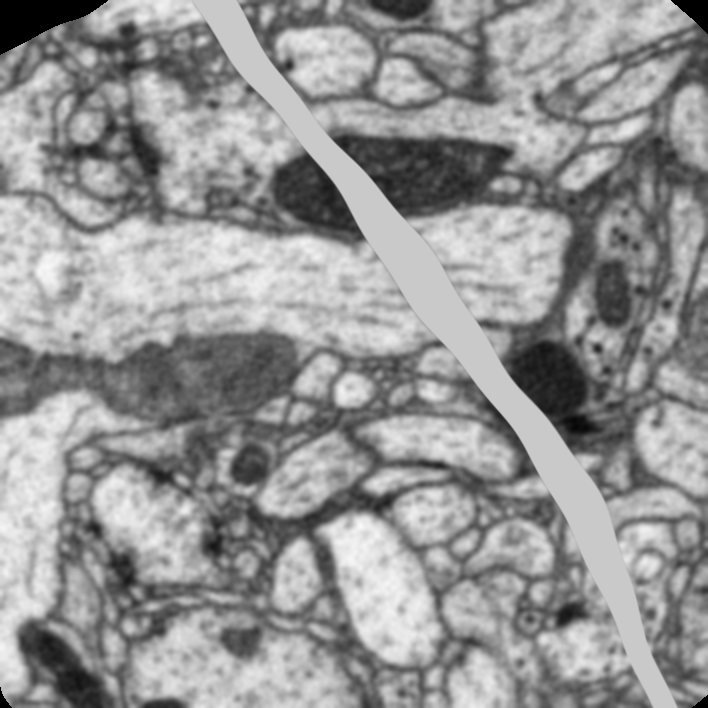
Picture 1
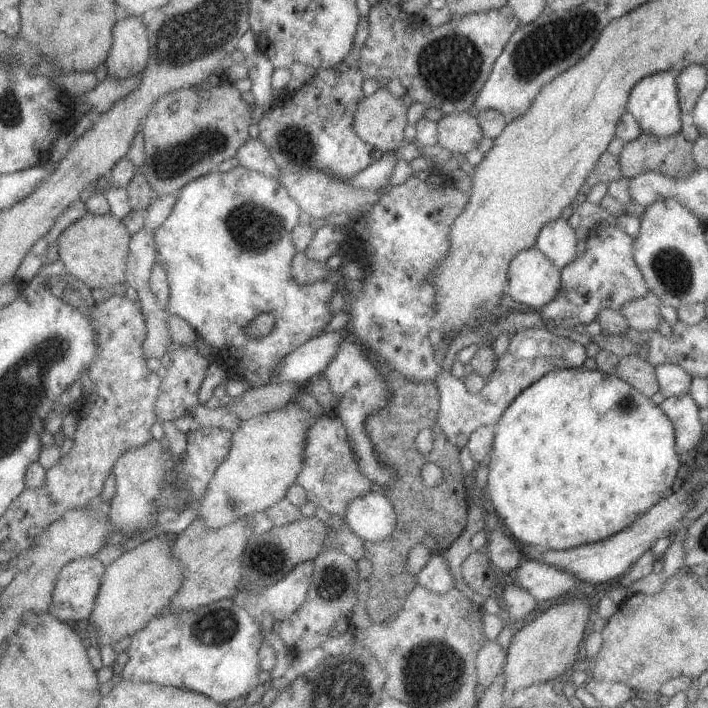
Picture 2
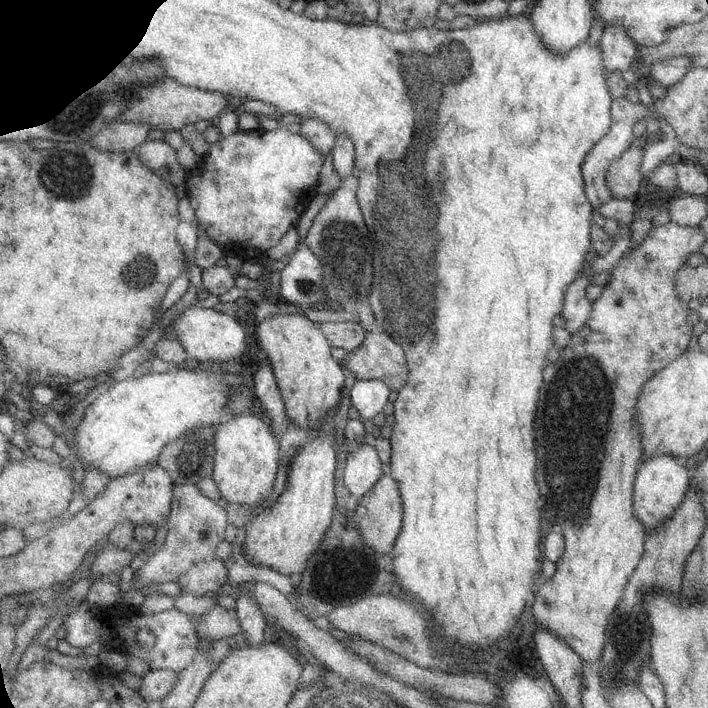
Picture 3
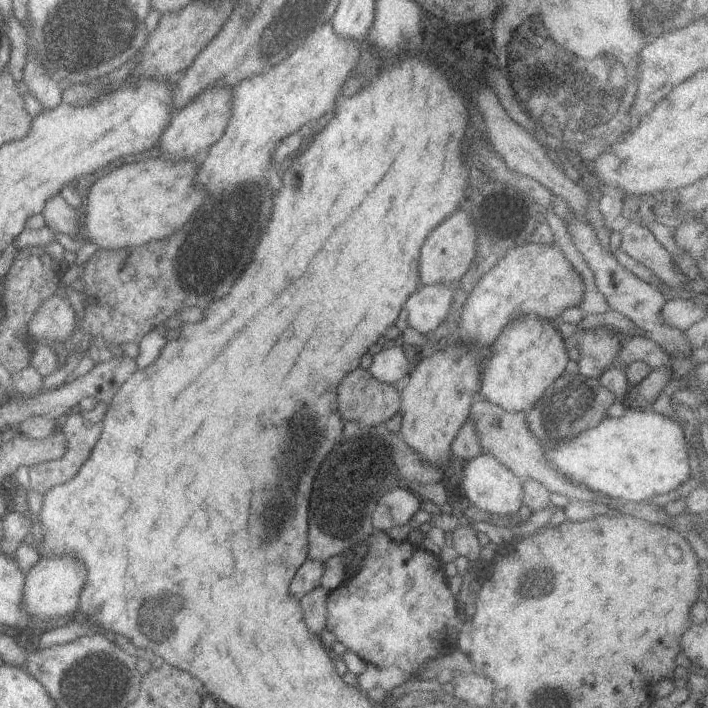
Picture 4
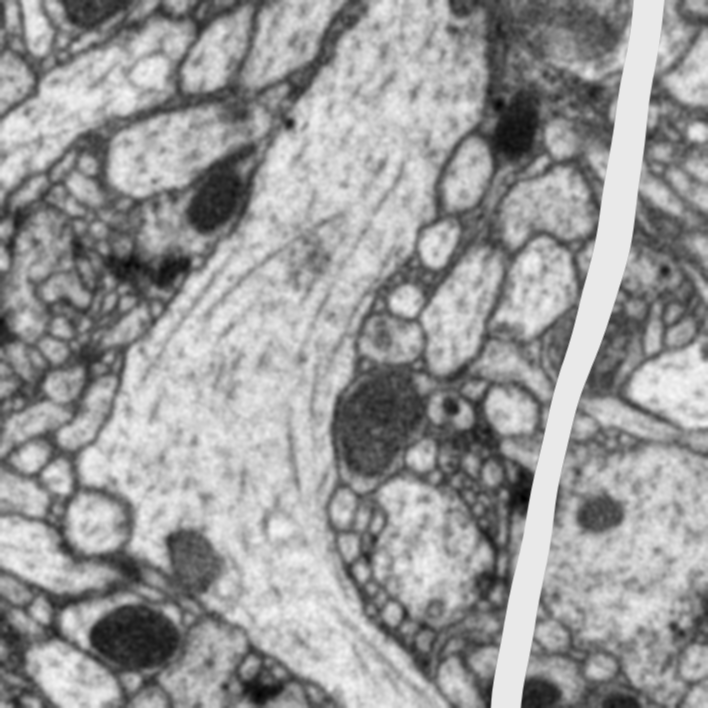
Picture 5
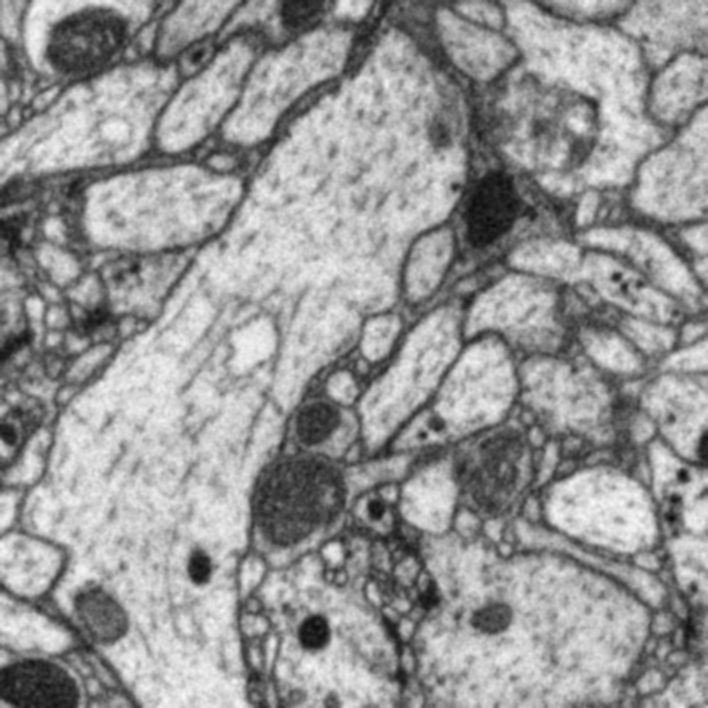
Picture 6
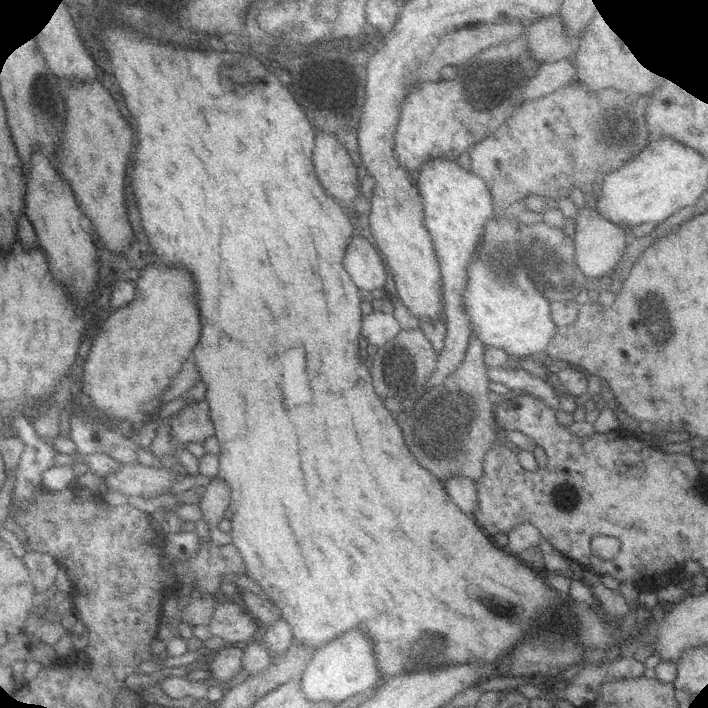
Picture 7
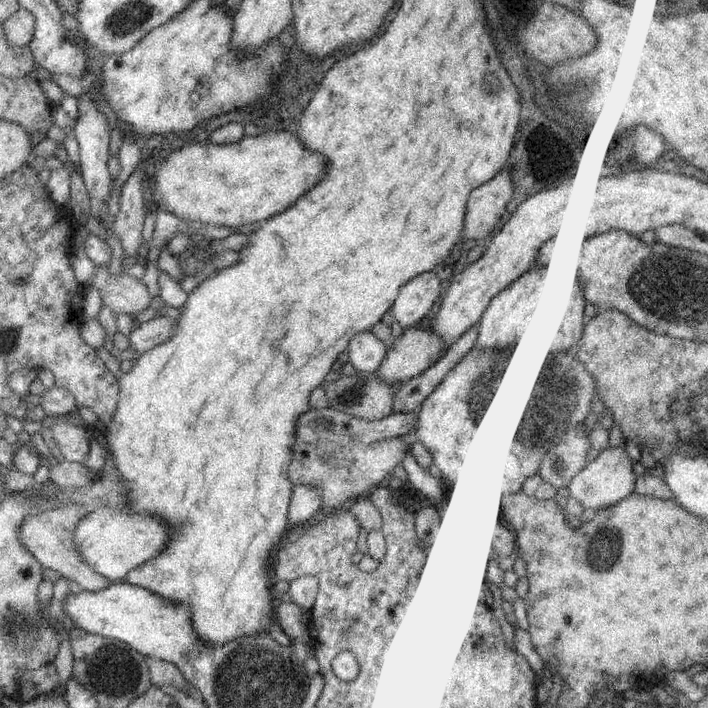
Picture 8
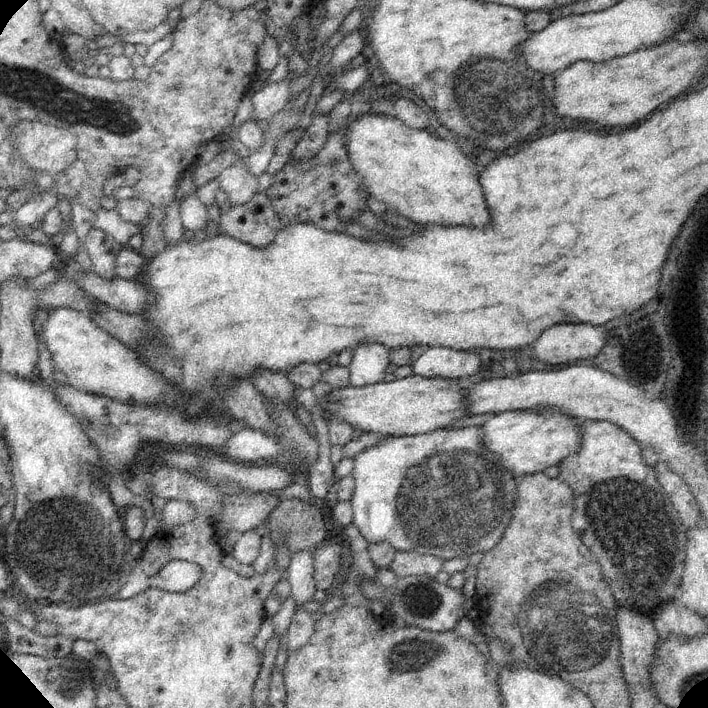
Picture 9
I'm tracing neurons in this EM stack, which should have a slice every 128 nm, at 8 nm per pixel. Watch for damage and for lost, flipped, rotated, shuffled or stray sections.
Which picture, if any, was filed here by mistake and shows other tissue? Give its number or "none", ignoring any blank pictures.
2

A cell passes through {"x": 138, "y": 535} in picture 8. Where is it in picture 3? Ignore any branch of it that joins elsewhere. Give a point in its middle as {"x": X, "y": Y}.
{"x": 562, "y": 20}

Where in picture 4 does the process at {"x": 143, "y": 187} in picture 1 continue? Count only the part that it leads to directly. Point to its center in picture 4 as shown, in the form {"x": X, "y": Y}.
{"x": 23, "y": 451}

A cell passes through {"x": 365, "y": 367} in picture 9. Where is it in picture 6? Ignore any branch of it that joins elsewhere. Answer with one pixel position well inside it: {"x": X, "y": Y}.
{"x": 342, "y": 387}

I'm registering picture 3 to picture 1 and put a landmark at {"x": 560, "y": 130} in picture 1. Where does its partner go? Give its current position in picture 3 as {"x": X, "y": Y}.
{"x": 596, "y": 616}

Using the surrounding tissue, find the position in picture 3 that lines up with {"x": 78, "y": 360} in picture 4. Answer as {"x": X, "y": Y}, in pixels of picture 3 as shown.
{"x": 643, "y": 253}

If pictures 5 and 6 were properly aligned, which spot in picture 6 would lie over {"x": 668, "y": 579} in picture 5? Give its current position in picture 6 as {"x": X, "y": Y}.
{"x": 538, "y": 692}

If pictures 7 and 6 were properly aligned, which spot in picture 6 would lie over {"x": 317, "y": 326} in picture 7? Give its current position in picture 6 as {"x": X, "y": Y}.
{"x": 303, "y": 335}

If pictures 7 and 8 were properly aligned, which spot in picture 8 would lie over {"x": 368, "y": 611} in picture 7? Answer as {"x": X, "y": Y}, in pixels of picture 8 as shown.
{"x": 153, "y": 527}

